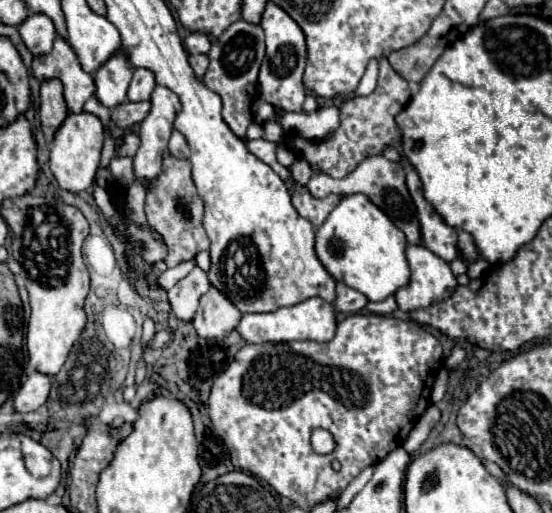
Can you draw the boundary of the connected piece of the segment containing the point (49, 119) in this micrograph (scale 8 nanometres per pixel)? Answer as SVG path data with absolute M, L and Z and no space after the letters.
M50 78L40 84L40 122L48 142L54 138L60 122L64 122L68 114L62 92L64 88L58 78Z

